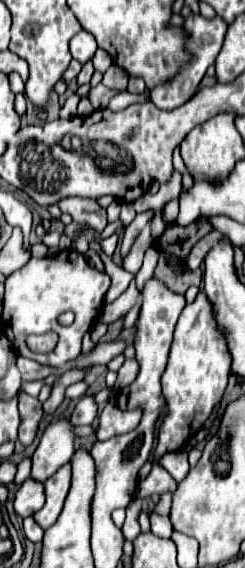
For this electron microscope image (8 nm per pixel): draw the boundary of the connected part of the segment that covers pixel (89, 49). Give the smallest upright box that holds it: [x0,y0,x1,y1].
[70,30,96,64]

